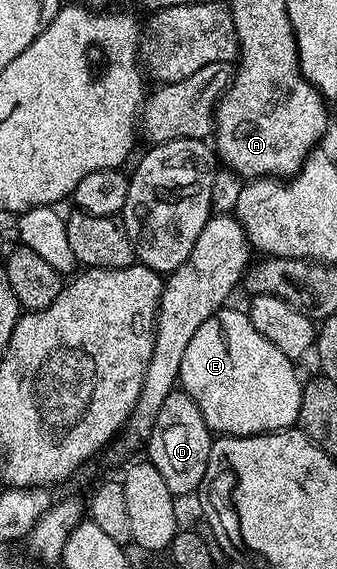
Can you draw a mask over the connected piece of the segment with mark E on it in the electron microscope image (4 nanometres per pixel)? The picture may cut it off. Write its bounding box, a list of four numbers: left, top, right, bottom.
[178,307,302,437]

